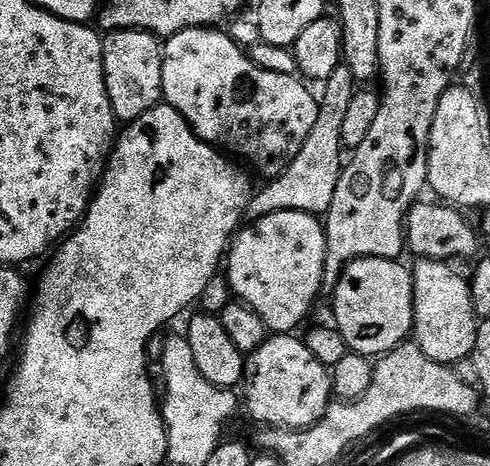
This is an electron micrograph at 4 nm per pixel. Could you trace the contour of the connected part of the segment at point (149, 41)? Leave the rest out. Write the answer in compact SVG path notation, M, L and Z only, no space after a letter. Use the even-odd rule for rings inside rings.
M145 30L108 31L104 44L104 76L108 98L118 121L123 124L138 119L151 108L160 105L162 92L163 46L160 39Z

